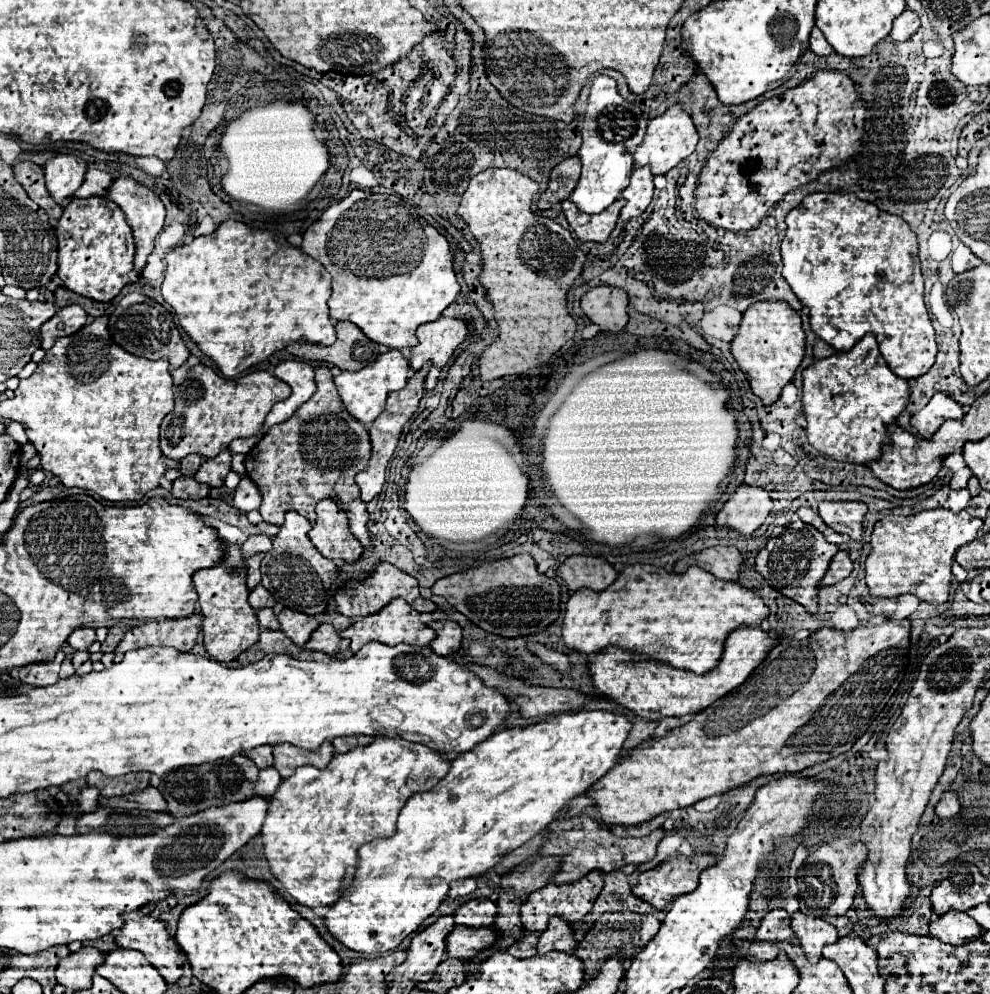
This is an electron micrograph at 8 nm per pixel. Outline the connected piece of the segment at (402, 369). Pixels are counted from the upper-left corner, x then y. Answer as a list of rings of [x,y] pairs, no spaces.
[[[388,350],[384,354],[378,356],[378,360],[358,372],[340,372],[336,378],[334,378],[334,384],[338,388],[338,394],[342,398],[342,404],[344,408],[362,424],[372,424],[380,412],[384,410],[384,404],[386,404],[386,396],[388,392],[394,392],[394,390],[402,390],[406,386],[406,380],[408,380],[408,372],[410,372],[410,366],[408,366],[408,360],[398,352],[398,350]]]

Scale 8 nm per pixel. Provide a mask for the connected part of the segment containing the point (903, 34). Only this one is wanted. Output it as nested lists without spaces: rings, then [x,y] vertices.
[[[906,10],[902,12],[896,20],[894,20],[894,28],[890,32],[890,38],[896,40],[896,42],[904,42],[908,40],[916,30],[920,28],[920,18],[916,12],[912,10]]]

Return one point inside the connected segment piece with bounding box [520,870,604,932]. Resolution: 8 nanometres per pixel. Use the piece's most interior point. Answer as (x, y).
(571, 901)

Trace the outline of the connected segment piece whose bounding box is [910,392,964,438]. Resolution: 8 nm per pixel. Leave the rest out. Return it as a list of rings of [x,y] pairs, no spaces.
[[[938,392],[920,412],[912,416],[910,424],[920,436],[932,438],[948,418],[962,418],[962,416],[964,416],[962,406],[956,400],[952,400],[948,394]]]

